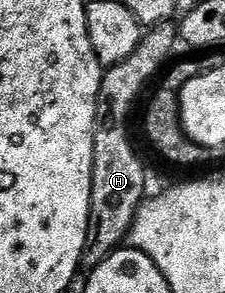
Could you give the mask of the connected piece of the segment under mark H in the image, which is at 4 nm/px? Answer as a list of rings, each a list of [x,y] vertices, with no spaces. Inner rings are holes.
[[[172,23],[150,27],[142,35],[135,54],[131,54],[131,58],[127,58],[122,64],[110,67],[102,75],[97,99],[97,132],[93,135],[91,214],[85,252],[81,256],[82,269],[97,268],[128,241],[137,209],[146,199],[145,164],[137,157],[137,152],[129,141],[129,115],[132,114],[141,91],[148,86],[149,79],[166,67],[165,59],[172,54],[176,44],[179,44],[179,32]]]

